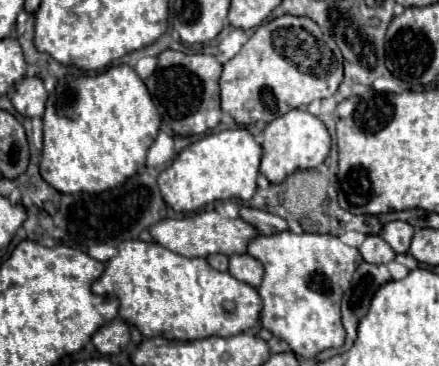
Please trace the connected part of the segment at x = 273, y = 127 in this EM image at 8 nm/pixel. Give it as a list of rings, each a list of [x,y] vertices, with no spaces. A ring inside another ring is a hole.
[[[298,108],[266,124],[262,150],[264,150],[264,156],[262,156],[260,172],[268,178],[270,184],[282,184],[292,172],[312,170],[326,160],[330,152],[330,134],[322,120],[312,116],[308,110]]]

